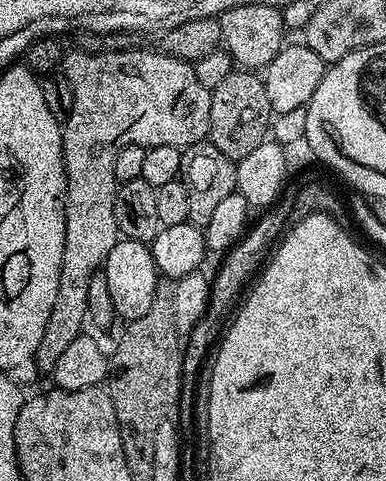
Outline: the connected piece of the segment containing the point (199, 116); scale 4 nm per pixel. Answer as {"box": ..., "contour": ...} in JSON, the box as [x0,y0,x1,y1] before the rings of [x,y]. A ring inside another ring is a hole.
{"box":[34,46,212,374],"contour":[[[127,46],[123,56],[72,56],[62,70],[74,94],[72,113],[62,124],[64,173],[68,179],[64,195],[66,242],[54,310],[50,310],[46,334],[42,334],[34,357],[34,364],[44,374],[51,373],[58,354],[85,331],[90,280],[103,269],[110,250],[121,239],[114,218],[112,157],[126,146],[174,146],[183,150],[208,135],[212,89],[198,82],[189,61],[148,48]]]}

